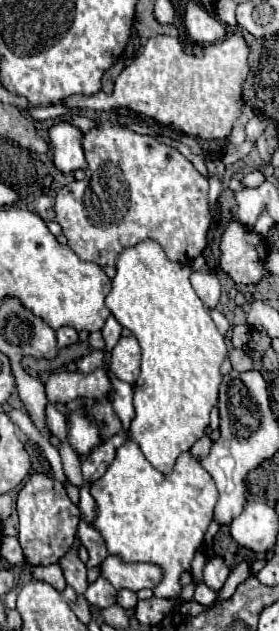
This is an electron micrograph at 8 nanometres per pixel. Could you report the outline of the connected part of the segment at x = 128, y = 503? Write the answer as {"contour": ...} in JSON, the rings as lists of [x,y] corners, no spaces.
{"contour":[[[128,440],[118,448],[116,458],[108,466],[106,474],[90,486],[90,494],[98,504],[94,528],[104,536],[108,552],[118,554],[124,562],[148,562],[160,566],[164,578],[160,587],[153,589],[154,595],[158,598],[176,596],[180,592],[180,576],[192,570],[190,564],[198,548],[202,546],[206,530],[212,522],[212,512],[218,500],[218,490],[216,484],[212,482],[212,476],[200,466],[200,462],[192,458],[190,452],[180,454],[170,474],[162,474],[144,458],[138,444],[134,440]]]}

